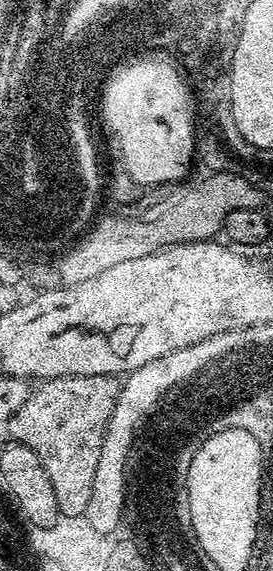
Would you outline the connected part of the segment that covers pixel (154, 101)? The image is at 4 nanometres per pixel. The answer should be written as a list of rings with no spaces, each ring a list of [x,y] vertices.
[[[133,58],[131,67],[120,68],[120,71],[112,77],[107,99],[109,124],[112,124],[112,128],[116,128],[116,136],[120,136],[120,144],[124,144],[124,156],[128,156],[128,164],[132,164],[132,173],[127,179],[133,185],[173,184],[188,176],[194,164],[192,151],[196,152],[198,148],[198,133],[196,134],[196,120],[192,117],[192,103],[194,97],[186,90],[181,69],[171,59],[161,63]]]

